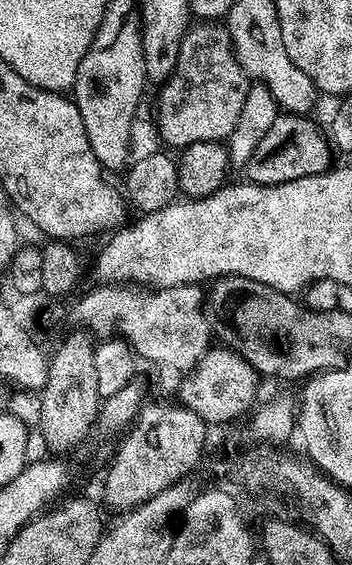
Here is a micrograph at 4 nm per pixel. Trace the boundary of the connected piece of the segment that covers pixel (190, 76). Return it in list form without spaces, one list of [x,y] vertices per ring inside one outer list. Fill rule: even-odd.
[[[200,21],[189,26],[180,41],[178,65],[170,78],[164,80],[156,99],[156,127],[160,130],[163,146],[183,149],[198,141],[224,141],[238,125],[242,105],[250,86],[250,76],[245,73],[238,57],[232,51],[232,42],[227,26],[220,21]]]

